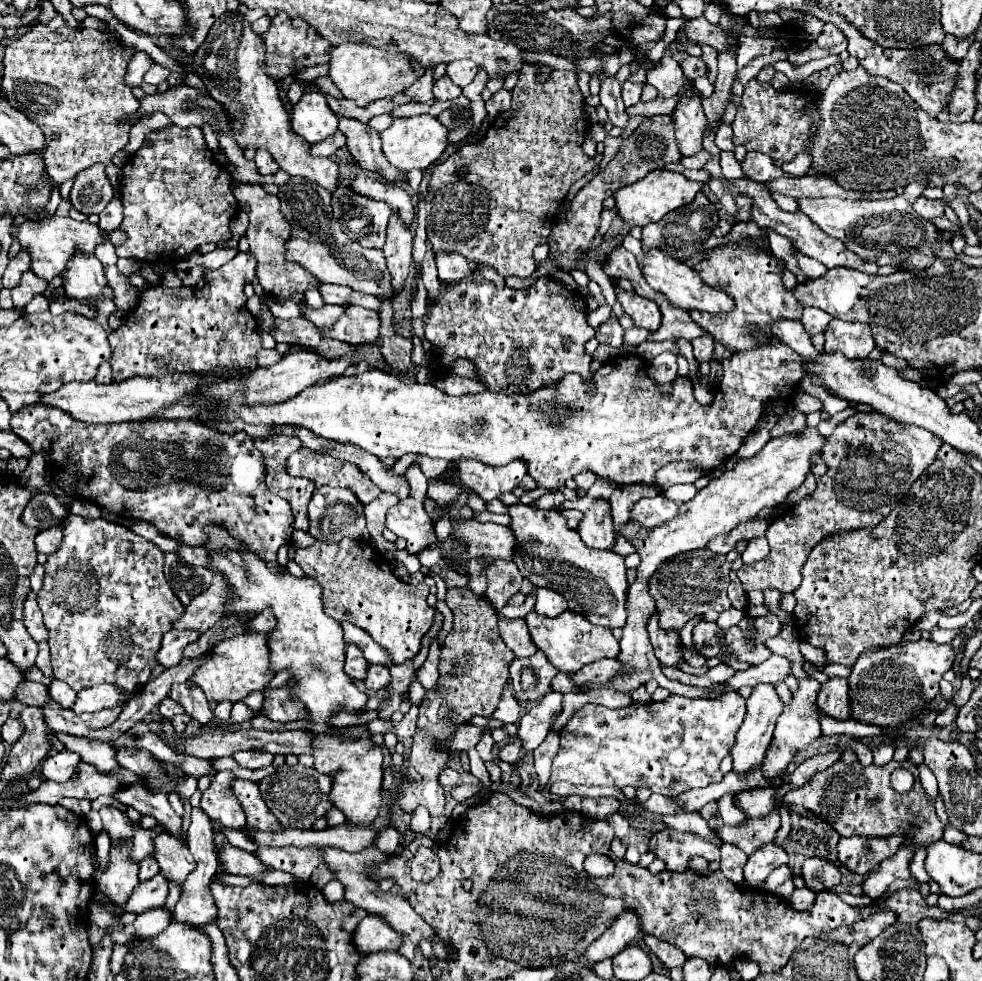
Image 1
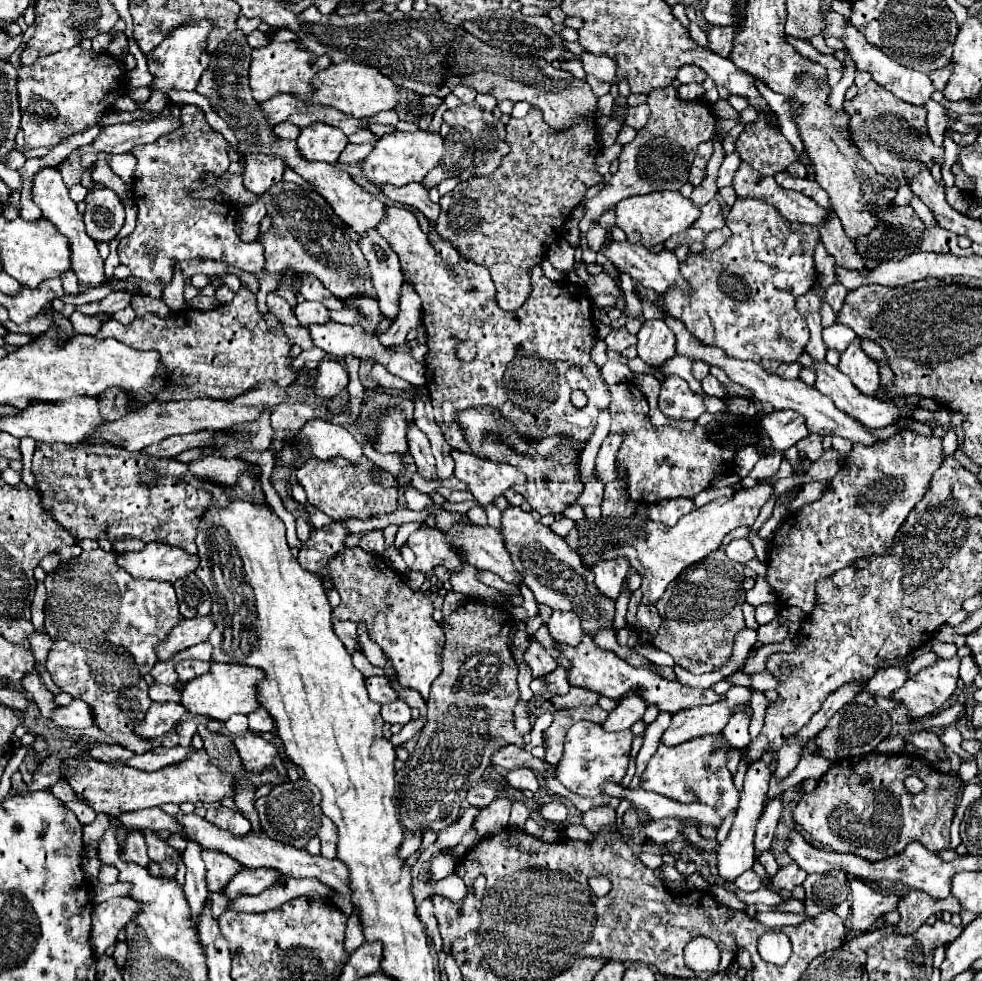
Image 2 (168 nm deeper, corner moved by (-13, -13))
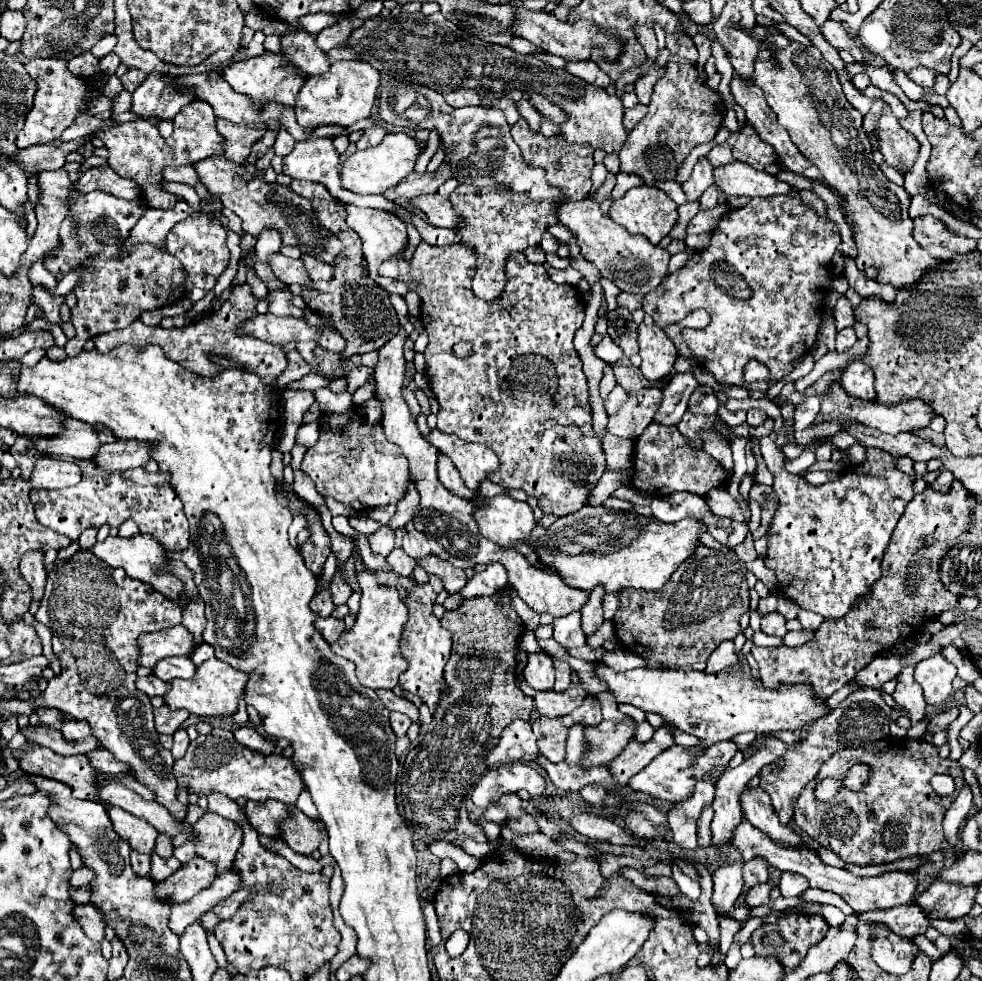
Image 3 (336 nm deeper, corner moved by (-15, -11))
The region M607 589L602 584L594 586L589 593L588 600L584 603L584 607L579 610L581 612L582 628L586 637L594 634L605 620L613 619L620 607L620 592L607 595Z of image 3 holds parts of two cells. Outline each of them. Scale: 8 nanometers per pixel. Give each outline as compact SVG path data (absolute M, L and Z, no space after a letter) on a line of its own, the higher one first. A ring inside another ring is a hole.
M598 584L590 591L588 600L584 603L584 607L579 610L581 612L581 624L584 634L591 636L602 626L604 619L604 610L602 604L606 591L604 585Z
M614 592L604 596L604 600L602 600L602 610L604 610L605 620L611 620L616 615L615 613L618 611L618 608L620 607L619 593L620 592Z

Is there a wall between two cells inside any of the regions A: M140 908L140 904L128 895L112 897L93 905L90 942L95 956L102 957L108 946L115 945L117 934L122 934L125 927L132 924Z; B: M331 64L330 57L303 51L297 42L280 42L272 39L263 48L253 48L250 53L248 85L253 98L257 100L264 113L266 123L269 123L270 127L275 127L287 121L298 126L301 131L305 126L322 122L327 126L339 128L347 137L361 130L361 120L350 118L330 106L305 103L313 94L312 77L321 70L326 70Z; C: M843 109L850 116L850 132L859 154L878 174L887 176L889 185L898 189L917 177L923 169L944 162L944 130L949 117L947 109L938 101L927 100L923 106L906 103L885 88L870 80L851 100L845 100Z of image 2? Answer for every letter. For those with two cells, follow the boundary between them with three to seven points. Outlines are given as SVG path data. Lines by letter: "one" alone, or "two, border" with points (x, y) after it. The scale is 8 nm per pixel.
A: one
B: two, border (304, 101), (290, 93), (276, 93), (259, 103)
C: two, border (923, 106), (926, 112), (925, 126), (927, 135), (935, 145), (942, 147)

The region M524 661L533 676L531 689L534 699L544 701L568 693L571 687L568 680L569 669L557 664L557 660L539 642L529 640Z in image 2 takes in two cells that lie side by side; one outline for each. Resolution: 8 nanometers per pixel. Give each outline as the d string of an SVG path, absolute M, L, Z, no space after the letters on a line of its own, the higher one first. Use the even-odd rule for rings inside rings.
M534 639L529 640L529 647L524 653L524 661L530 667L533 679L546 677L559 666L557 660L554 660L554 657Z
M560 665L556 667L546 677L535 678L531 682L531 689L534 699L542 701L564 695L570 690L571 684L568 680L569 669Z

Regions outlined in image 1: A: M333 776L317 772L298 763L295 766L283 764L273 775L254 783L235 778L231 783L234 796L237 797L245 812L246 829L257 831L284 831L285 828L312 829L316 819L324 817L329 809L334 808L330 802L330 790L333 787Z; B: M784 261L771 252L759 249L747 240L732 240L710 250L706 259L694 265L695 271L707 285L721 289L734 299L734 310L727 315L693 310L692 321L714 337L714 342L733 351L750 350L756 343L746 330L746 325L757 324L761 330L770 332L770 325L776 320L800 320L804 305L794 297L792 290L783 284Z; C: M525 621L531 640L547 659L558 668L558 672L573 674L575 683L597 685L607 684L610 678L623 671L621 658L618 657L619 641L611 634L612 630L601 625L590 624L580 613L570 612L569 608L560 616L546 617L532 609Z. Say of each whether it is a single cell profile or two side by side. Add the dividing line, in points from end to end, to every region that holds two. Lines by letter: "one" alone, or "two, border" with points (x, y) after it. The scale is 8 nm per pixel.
A: two, border (258, 784), (257, 788), (266, 807), (286, 827)
B: one
C: two, border (617, 656), (604, 656), (588, 662), (573, 674)

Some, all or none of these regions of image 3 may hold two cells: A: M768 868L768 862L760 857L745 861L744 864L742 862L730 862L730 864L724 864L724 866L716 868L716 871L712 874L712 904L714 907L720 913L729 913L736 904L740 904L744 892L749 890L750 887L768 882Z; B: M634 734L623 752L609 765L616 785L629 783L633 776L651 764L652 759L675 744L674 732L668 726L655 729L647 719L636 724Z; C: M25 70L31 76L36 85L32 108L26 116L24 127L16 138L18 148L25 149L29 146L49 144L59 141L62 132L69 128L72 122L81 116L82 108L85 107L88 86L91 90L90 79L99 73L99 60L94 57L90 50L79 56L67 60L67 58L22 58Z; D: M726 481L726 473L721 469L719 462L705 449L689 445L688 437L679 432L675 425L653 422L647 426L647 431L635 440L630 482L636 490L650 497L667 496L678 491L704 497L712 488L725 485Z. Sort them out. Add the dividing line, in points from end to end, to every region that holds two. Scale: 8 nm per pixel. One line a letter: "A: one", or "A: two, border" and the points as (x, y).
A: two, border (743, 864), (741, 871), (743, 879), (742, 889), (744, 891)
B: two, border (656, 729), (644, 741), (634, 737)
C: two, border (69, 60), (68, 67), (78, 75), (89, 80)
D: one

